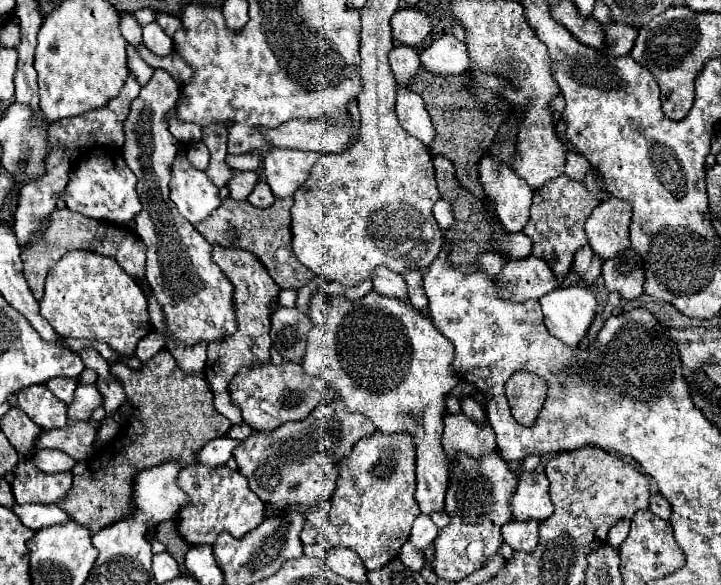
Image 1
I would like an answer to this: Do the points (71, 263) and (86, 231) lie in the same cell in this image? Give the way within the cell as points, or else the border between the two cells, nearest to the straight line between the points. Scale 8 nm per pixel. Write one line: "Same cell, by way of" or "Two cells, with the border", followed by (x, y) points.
Two cells, with the border (43, 291), (46, 278), (52, 266), (68, 252), (89, 250), (90, 252), (113, 258), (116, 262)

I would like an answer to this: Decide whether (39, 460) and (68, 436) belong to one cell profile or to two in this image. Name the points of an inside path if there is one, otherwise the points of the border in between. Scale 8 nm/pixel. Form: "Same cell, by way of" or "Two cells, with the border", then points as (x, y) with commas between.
Two cells, with the border (33, 454), (38, 453), (40, 450), (61, 450), (62, 452), (68, 454), (69, 457), (72, 457), (75, 461), (77, 461)

